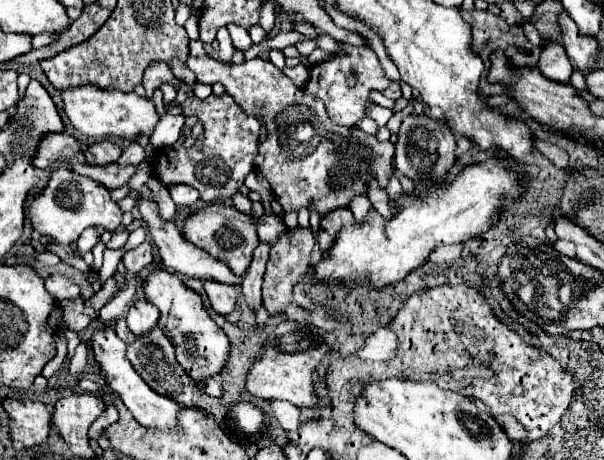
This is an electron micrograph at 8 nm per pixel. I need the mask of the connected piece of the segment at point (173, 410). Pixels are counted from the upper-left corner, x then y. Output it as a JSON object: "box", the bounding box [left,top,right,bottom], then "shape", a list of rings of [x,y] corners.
{"box":[90,325,180,429],"shape":[[[110,325],[100,327],[92,335],[90,347],[94,353],[94,363],[96,363],[98,371],[104,375],[106,385],[114,393],[120,395],[120,399],[124,401],[124,405],[130,409],[130,413],[134,415],[134,419],[138,423],[142,423],[146,427],[156,427],[156,429],[174,429],[176,427],[176,417],[180,413],[180,405],[168,397],[162,397],[162,395],[156,395],[154,391],[150,391],[150,387],[144,383],[144,379],[134,371],[134,367],[126,359],[126,343],[116,337],[116,333],[112,331]]]}

